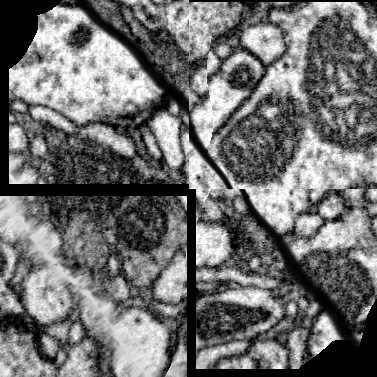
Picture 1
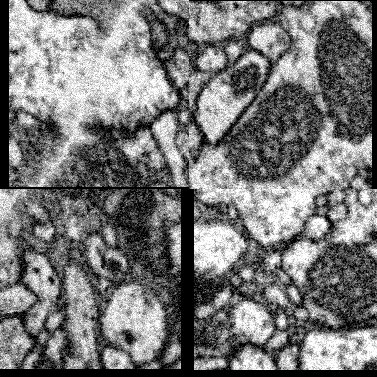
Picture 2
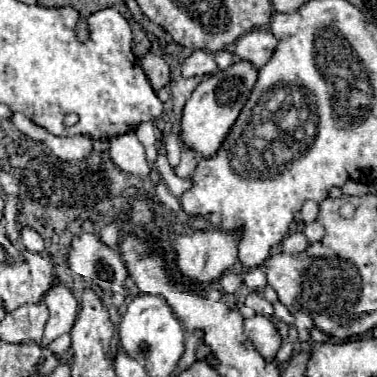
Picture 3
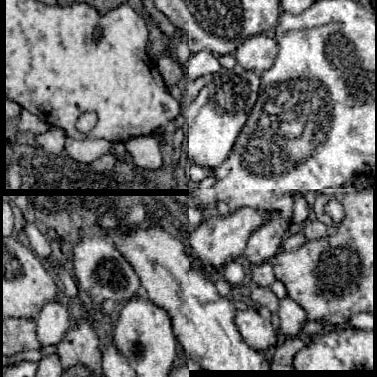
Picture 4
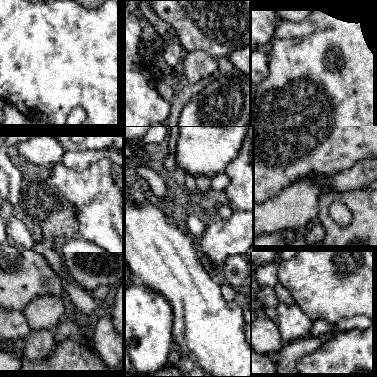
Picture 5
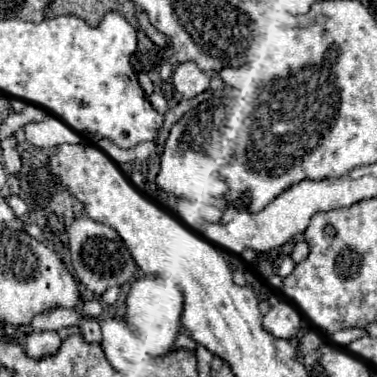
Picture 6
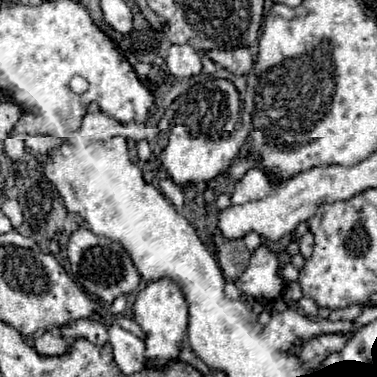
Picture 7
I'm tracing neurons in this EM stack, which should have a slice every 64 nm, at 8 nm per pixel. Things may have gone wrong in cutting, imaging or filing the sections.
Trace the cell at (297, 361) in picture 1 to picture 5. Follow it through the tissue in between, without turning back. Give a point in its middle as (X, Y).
(286, 366)

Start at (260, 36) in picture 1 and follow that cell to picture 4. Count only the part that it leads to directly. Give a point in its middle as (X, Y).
(259, 54)

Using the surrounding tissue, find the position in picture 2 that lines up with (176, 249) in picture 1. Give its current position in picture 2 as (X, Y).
(170, 229)

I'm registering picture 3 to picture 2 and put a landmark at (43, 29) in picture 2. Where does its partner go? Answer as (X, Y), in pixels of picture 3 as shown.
(27, 24)

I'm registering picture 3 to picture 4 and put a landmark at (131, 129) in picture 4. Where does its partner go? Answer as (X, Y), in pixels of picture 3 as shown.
(116, 128)

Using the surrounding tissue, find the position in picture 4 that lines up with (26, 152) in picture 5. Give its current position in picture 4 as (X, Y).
(35, 142)

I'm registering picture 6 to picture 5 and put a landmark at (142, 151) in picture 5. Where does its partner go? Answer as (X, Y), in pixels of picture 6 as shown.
(134, 165)

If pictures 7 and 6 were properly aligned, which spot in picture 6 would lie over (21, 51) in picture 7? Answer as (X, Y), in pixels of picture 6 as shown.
(24, 71)

